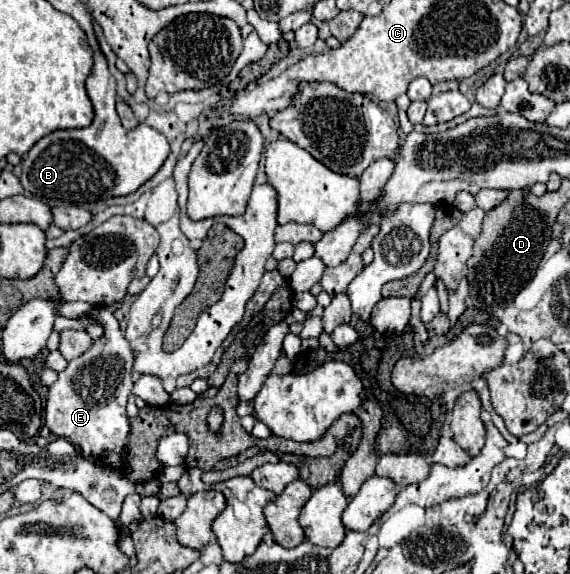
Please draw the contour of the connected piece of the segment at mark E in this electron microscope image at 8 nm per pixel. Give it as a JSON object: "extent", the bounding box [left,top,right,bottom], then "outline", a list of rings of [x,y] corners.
{"extent":[45,307,133,469],"outline":[[[99,307],[93,309],[89,317],[93,317],[105,329],[105,333],[95,339],[83,355],[69,361],[67,369],[61,371],[59,379],[51,385],[45,407],[45,425],[51,429],[51,433],[69,437],[83,455],[99,455],[103,457],[103,463],[123,469],[129,437],[129,417],[125,413],[125,405],[133,387],[133,349],[111,311]]]}

